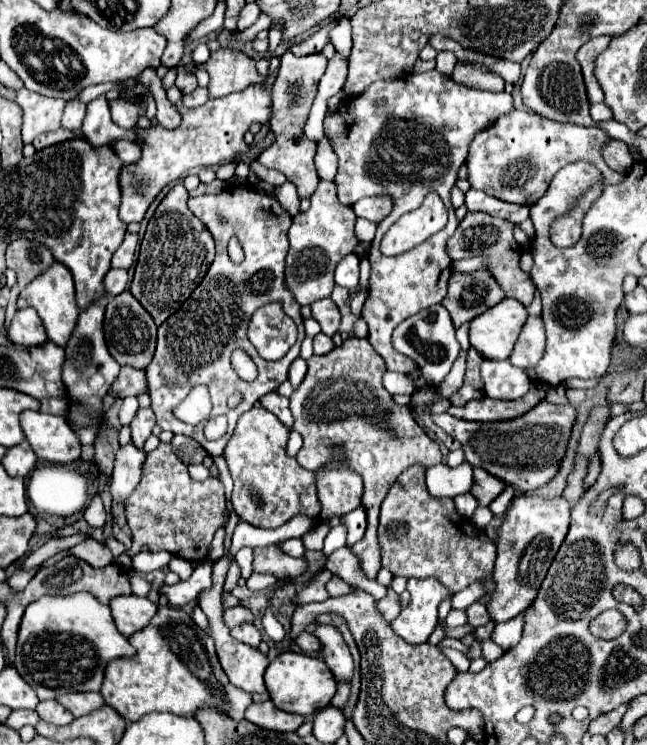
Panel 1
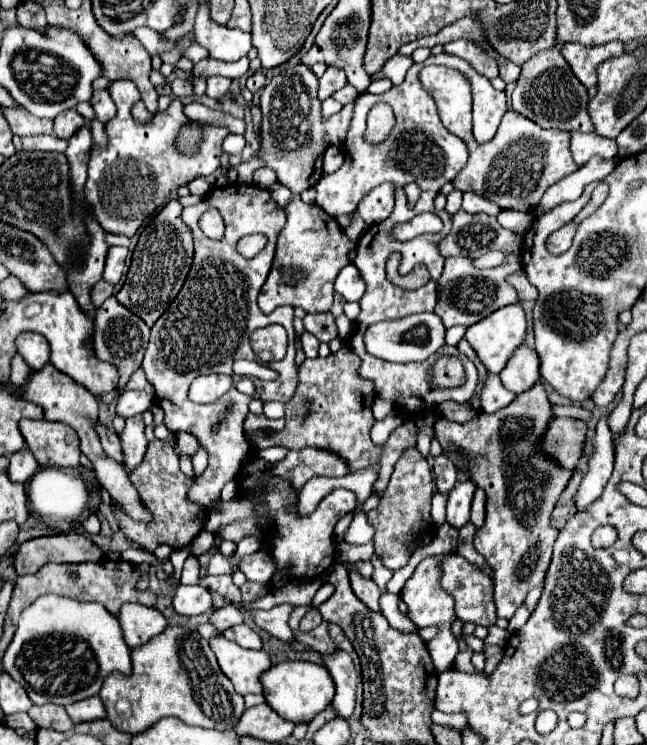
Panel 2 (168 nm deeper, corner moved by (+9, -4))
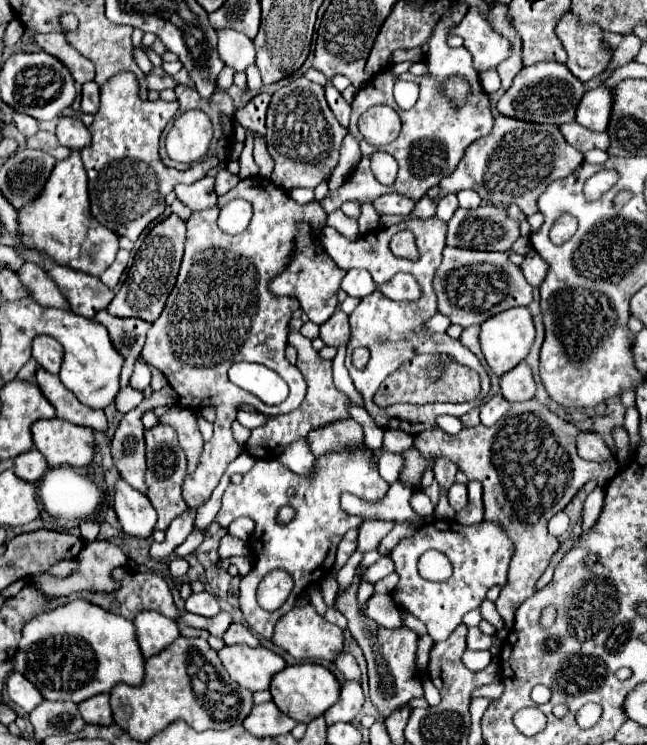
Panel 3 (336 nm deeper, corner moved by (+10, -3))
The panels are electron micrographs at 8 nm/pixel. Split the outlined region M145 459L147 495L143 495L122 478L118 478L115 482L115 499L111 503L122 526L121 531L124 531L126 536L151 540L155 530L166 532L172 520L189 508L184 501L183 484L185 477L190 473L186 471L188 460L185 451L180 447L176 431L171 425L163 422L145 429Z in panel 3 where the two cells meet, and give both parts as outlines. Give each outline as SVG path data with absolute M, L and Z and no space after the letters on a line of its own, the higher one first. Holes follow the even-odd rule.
M158 422L152 428L145 429L145 459L147 460L145 474L147 497L157 514L155 530L166 532L172 520L189 508L183 497L185 477L190 474L186 471L188 460L185 451L180 447L177 433L171 425Z
M118 478L115 482L115 499L111 503L122 526L121 531L124 531L126 536L151 540L157 514L147 495Z

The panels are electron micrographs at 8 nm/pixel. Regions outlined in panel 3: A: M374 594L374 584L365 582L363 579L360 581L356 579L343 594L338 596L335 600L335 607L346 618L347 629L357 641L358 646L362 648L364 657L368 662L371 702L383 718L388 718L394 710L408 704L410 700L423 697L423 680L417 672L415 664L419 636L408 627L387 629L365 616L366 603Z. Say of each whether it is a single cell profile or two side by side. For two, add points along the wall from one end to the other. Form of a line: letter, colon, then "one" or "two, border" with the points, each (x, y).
A: two, border (359, 581), (356, 590), (357, 608), (364, 614)

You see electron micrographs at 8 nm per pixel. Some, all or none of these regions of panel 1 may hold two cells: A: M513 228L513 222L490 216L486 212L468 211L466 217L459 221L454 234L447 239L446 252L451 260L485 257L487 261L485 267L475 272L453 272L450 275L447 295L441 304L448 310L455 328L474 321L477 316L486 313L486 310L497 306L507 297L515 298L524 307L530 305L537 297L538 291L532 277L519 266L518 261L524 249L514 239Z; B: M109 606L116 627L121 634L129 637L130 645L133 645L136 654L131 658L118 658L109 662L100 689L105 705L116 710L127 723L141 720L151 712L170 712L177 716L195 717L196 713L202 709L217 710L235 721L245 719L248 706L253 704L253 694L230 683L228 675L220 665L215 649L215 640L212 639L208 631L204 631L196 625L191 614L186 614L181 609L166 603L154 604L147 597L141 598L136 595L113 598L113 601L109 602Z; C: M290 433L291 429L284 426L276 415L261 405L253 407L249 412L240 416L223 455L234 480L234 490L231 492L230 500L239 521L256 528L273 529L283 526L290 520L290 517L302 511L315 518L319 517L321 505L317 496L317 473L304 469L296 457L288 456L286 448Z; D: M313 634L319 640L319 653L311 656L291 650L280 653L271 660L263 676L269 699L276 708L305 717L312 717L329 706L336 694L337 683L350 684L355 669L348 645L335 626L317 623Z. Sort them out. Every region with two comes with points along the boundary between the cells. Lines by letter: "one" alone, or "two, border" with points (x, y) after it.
A: two, border (486, 266), (496, 281), (507, 296)
B: two, border (159, 605), (147, 626), (139, 629), (129, 637)
C: one
D: two, border (316, 654), (328, 668), (337, 682)

